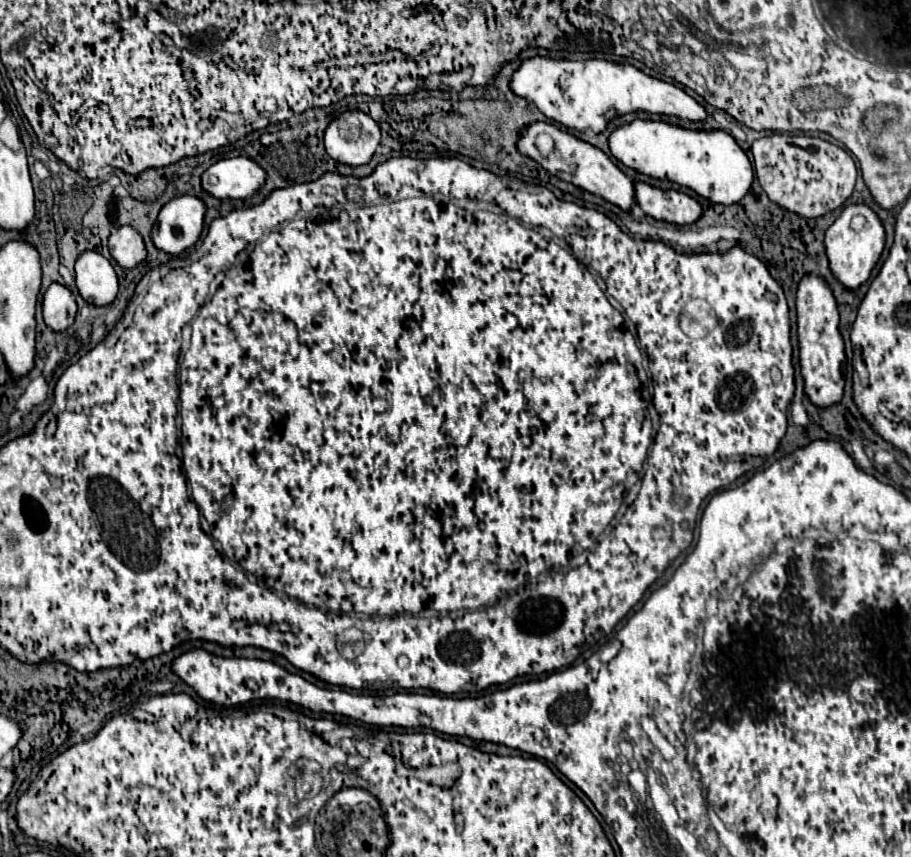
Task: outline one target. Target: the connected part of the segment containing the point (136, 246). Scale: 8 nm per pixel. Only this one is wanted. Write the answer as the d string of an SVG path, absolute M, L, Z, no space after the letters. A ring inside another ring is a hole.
M130 225L116 227L110 233L108 249L110 249L112 259L124 269L132 269L132 267L136 267L138 263L142 263L146 259L144 241Z

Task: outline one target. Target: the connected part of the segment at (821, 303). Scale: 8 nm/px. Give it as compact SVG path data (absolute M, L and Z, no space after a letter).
M814 273L802 277L802 281L798 283L796 311L798 311L800 365L802 365L806 395L818 407L834 405L842 399L842 393L844 393L842 369L846 365L846 351L844 351L844 339L838 329L838 323L840 323L838 303L824 277Z

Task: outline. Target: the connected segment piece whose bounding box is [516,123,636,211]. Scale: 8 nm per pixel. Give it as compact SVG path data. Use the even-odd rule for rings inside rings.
M530 123L530 125L526 125L526 129L520 133L520 137L516 141L516 149L522 155L528 155L536 163L540 163L548 173L556 175L558 179L568 181L568 183L574 183L576 187L586 189L588 193L594 193L598 197L604 197L606 201L618 205L624 211L630 211L636 205L632 181L610 161L610 157L604 151L600 151L598 147L594 147L594 145L590 145L590 143L574 137L572 133L560 131L556 125L550 125L550 123ZM540 131L550 133L552 139L554 139L554 151L550 155L542 155L536 149L536 145L534 145L534 139L536 139L536 135Z

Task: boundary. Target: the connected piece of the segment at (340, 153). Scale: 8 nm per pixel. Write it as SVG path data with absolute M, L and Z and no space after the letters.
M344 111L324 133L326 153L346 165L366 165L380 143L380 127L364 111Z

